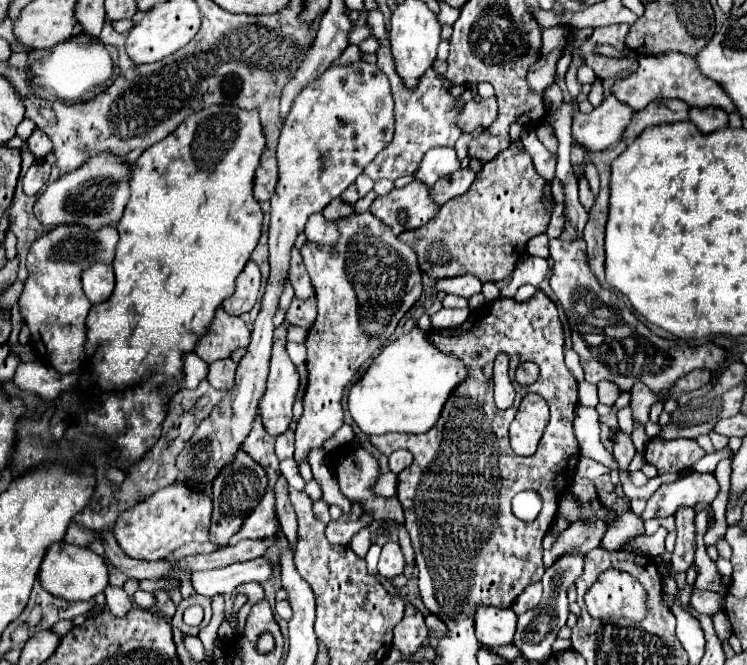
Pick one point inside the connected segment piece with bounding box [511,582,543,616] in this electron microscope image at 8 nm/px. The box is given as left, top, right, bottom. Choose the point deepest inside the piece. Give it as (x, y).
(530, 598)

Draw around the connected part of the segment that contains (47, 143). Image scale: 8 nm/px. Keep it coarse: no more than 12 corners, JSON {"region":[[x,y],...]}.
{"region":[[43,132],[31,134],[27,146],[37,160],[53,150]]}

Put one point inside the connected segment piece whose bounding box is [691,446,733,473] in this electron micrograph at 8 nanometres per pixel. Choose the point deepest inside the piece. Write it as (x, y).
(707, 464)

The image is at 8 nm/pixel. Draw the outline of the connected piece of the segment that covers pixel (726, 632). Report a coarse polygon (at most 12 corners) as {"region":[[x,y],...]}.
{"region":[[723,612],[713,616],[721,642],[731,636],[731,624]]}

